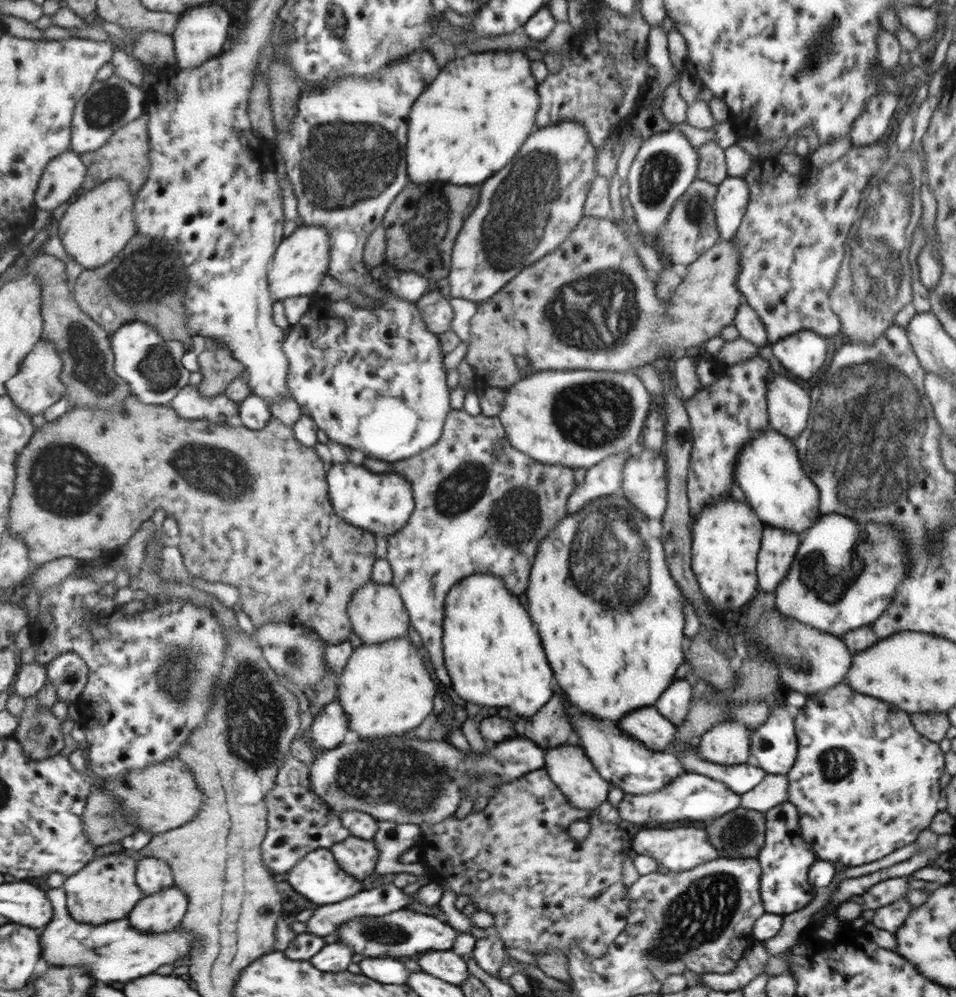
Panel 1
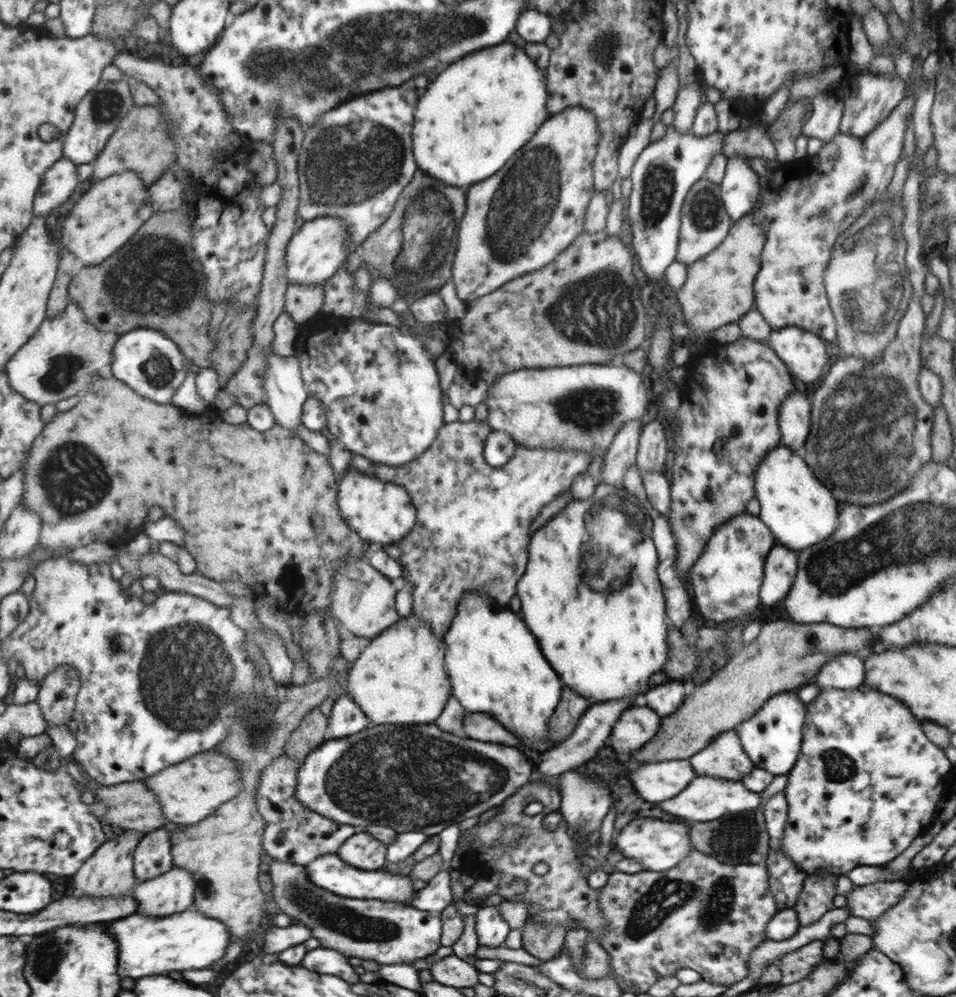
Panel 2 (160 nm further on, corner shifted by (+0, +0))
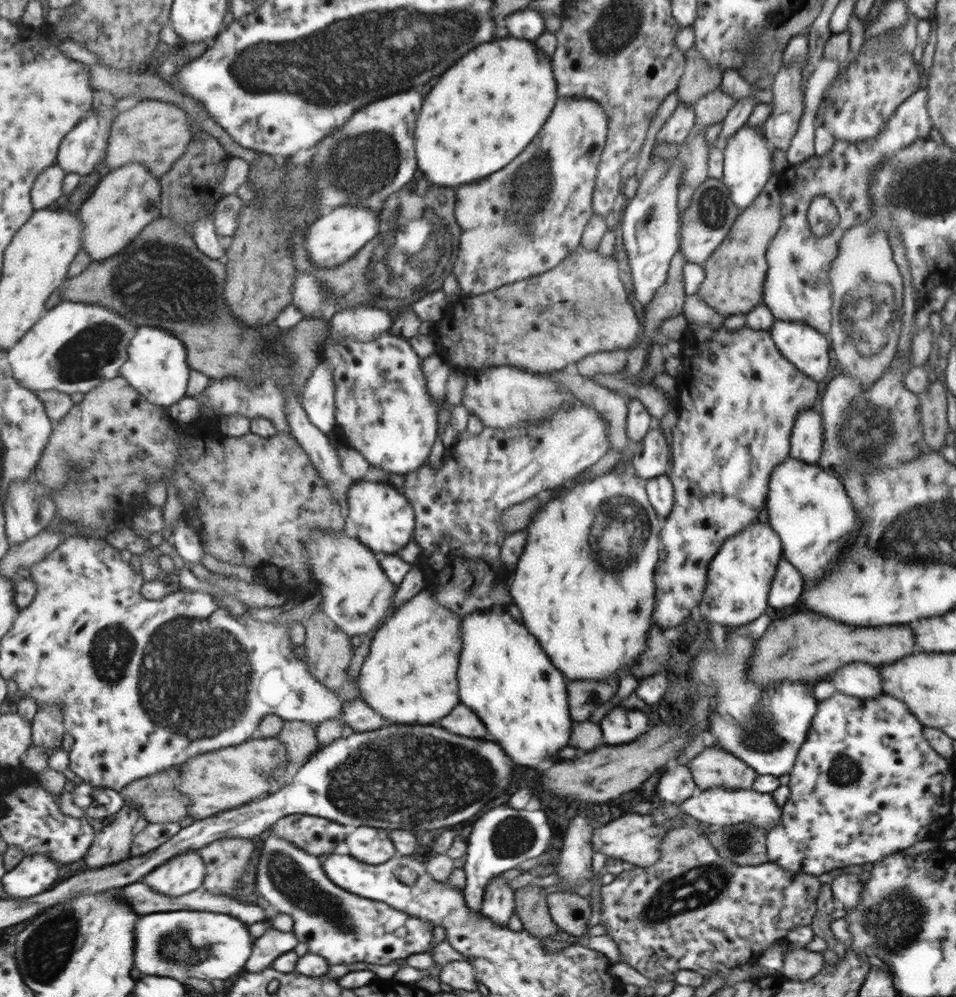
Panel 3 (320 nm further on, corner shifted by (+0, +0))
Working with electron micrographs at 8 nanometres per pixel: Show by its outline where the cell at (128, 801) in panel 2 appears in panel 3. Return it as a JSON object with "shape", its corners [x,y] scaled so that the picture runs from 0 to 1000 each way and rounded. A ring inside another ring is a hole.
{"shape":[[[185,767],[163,777],[146,780],[127,792],[126,798],[131,804],[143,809],[157,825],[187,824],[194,818],[199,818],[198,809],[201,806],[187,791],[190,785],[190,772],[191,767]]]}

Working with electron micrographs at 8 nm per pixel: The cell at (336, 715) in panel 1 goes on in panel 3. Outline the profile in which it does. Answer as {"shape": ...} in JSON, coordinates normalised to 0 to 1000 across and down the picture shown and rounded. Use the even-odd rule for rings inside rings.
{"shape":[[[380,700],[360,704],[359,724],[367,734],[388,734],[399,732],[409,726],[397,714],[394,714]]]}

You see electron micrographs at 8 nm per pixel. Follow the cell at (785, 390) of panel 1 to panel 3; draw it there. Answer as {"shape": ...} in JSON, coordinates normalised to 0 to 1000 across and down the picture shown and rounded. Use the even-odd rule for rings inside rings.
{"shape":[[[842,409],[833,416],[827,435],[827,457],[846,466],[855,465],[862,440],[860,430],[856,411]]]}

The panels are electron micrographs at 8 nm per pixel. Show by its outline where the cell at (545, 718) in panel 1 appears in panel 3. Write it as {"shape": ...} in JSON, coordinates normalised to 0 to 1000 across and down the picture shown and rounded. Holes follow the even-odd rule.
{"shape":[[[645,681],[593,683],[594,706],[600,724],[615,722],[619,712],[633,706],[644,695]]]}

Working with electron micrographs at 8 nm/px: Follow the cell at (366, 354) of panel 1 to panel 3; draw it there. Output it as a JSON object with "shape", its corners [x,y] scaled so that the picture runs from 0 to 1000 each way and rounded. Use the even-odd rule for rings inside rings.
{"shape":[[[403,332],[388,343],[378,343],[360,337],[351,347],[340,351],[340,360],[348,370],[351,385],[353,432],[359,440],[374,451],[390,467],[403,474],[422,477],[448,463],[454,445],[459,438],[459,413],[456,403],[447,389],[447,380],[441,370],[441,361],[432,351],[428,341]]]}

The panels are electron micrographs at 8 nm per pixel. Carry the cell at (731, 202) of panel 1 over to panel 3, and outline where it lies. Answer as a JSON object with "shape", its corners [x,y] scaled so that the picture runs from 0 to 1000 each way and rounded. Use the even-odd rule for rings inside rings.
{"shape":[[[794,126],[775,127],[754,147],[756,152],[756,169],[754,182],[762,189],[762,197],[766,198],[771,209],[783,208],[793,199],[796,190],[806,177],[806,154],[802,148],[801,136],[794,132]]]}

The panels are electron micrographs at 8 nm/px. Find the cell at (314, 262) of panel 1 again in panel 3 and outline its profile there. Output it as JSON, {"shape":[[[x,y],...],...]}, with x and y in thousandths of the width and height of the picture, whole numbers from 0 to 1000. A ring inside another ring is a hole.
{"shape":[[[356,207],[336,215],[323,227],[319,235],[318,249],[323,253],[328,266],[335,270],[348,269],[359,265],[379,253],[397,233],[399,214],[386,208]]]}

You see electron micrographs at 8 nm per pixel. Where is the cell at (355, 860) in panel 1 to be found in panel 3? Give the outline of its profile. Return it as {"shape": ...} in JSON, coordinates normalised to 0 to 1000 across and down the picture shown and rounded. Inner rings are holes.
{"shape":[[[401,829],[370,830],[361,843],[360,854],[387,868],[405,866],[416,857],[408,832]]]}

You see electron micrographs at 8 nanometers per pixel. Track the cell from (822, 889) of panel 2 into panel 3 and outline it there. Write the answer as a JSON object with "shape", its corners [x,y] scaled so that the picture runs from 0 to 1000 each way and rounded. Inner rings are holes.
{"shape":[[[726,829],[698,832],[690,847],[689,865],[681,870],[662,870],[642,878],[637,887],[629,888],[629,920],[633,937],[645,946],[649,962],[675,981],[686,981],[707,973],[742,973],[753,975],[757,981],[765,971],[789,967],[806,945],[819,941],[829,930],[846,928],[859,886],[855,879],[831,876],[811,866],[773,869],[755,859],[742,842]]]}

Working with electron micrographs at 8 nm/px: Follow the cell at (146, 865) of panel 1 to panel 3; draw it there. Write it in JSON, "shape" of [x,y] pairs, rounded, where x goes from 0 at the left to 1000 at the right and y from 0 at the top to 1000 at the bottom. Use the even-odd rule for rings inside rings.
{"shape":[[[186,824],[156,825],[152,832],[139,842],[138,859],[147,859],[164,853],[164,850],[177,845],[189,831]]]}

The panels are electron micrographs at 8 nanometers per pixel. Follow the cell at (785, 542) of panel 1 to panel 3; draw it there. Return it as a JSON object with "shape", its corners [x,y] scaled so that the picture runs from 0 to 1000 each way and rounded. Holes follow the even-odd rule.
{"shape":[[[815,560],[811,578],[804,587],[802,606],[805,610],[821,610],[834,606],[838,597],[838,588],[840,583],[836,573],[821,561]]]}

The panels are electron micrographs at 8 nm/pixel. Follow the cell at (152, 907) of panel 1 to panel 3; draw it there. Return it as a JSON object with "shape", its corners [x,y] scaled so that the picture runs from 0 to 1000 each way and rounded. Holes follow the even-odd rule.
{"shape":[[[208,854],[183,858],[153,879],[154,886],[168,897],[188,900],[213,889],[218,868]]]}

